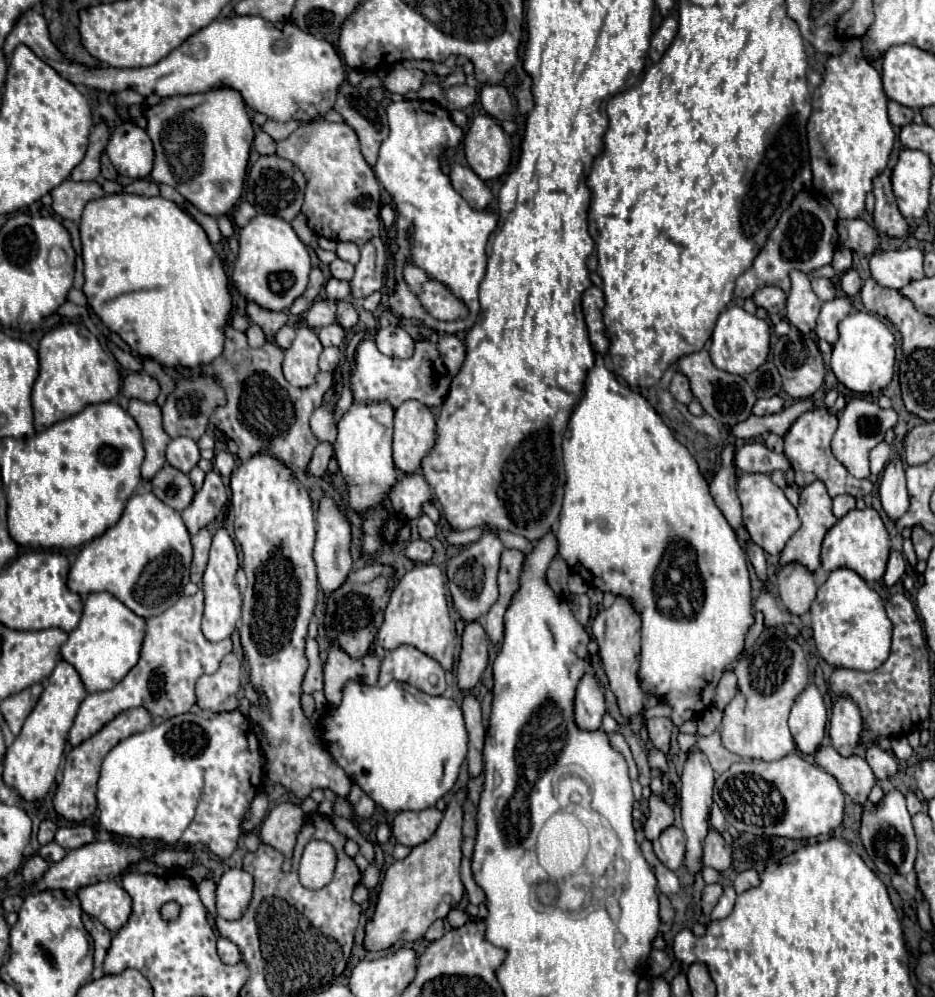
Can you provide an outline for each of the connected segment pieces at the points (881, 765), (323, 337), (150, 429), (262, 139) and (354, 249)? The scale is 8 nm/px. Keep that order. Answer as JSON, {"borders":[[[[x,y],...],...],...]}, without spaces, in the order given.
{"borders":[[[[877,743],[871,745],[871,747],[867,747],[865,759],[867,759],[869,767],[873,769],[875,777],[881,779],[881,781],[889,779],[889,777],[893,777],[897,773],[897,759],[893,755],[885,753]]],[[[333,323],[333,325],[329,325],[329,327],[321,327],[321,329],[317,331],[317,335],[319,335],[319,341],[321,341],[323,347],[339,345],[339,343],[345,339],[345,331],[343,331],[343,327],[341,327],[339,323]]],[[[129,399],[127,411],[137,421],[137,425],[141,427],[141,433],[143,433],[145,461],[141,467],[141,475],[143,475],[143,479],[149,481],[165,465],[165,447],[171,441],[171,437],[163,431],[161,409],[157,403]]],[[[257,131],[253,147],[255,147],[255,151],[259,155],[273,155],[275,153],[275,141],[267,133],[263,133],[263,131]]],[[[337,243],[337,249],[335,249],[337,257],[355,265],[357,259],[359,259],[359,247],[355,243]]]]}

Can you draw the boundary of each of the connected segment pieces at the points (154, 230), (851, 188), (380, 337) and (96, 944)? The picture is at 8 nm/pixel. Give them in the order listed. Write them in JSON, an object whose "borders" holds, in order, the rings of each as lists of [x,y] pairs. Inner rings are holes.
{"borders":[[[[117,193],[85,205],[79,233],[85,263],[83,293],[87,303],[133,351],[167,367],[197,367],[221,355],[223,329],[231,311],[227,275],[205,231],[189,213],[163,197]]],[[[859,39],[843,43],[845,51],[825,63],[823,83],[813,91],[813,113],[807,123],[809,155],[813,169],[813,185],[819,195],[825,195],[839,213],[839,219],[855,219],[865,215],[865,195],[873,189],[873,179],[881,175],[889,163],[895,143],[895,131],[887,119],[887,95],[881,85],[881,75],[863,57]]],[[[385,327],[375,335],[377,349],[387,357],[409,359],[415,351],[415,341],[401,327]]],[[[83,915],[83,925],[93,937],[93,949],[95,949],[95,967],[93,967],[93,979],[99,979],[103,975],[103,959],[107,955],[107,949],[111,945],[111,931],[107,931],[97,919]]]]}

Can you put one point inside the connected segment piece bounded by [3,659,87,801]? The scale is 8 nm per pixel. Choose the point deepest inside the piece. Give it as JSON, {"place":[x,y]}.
{"place":[31,762]}

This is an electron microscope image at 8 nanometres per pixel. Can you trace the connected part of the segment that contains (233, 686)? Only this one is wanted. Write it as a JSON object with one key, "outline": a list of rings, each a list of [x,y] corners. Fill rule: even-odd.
{"outline":[[[229,653],[223,657],[213,675],[203,675],[197,681],[197,705],[213,713],[237,709],[237,693],[241,685],[241,661]]]}

